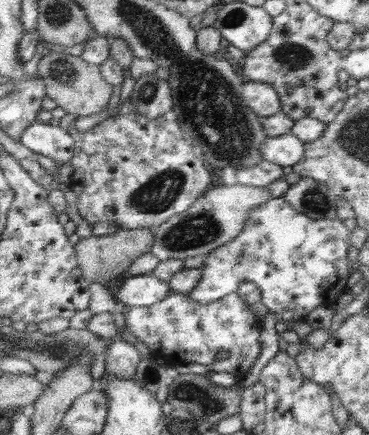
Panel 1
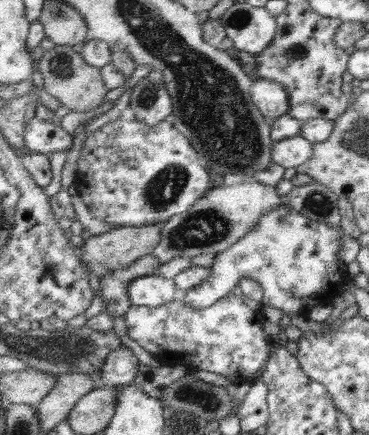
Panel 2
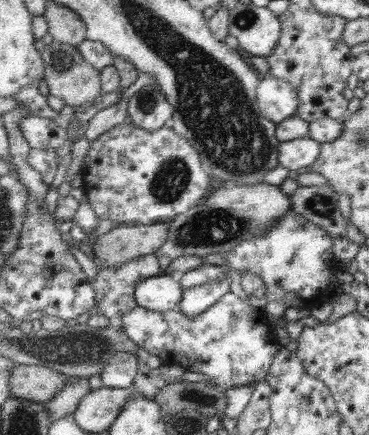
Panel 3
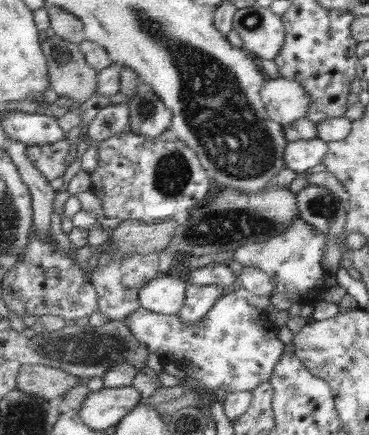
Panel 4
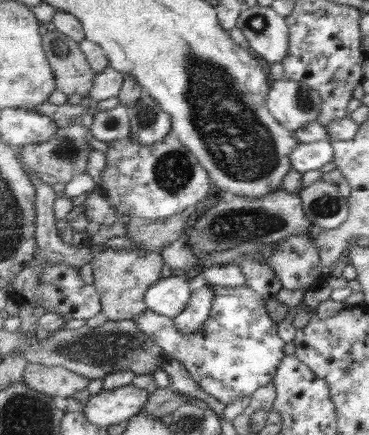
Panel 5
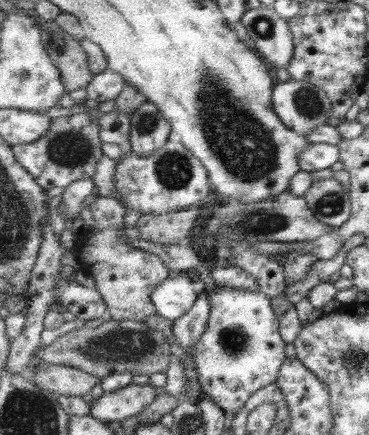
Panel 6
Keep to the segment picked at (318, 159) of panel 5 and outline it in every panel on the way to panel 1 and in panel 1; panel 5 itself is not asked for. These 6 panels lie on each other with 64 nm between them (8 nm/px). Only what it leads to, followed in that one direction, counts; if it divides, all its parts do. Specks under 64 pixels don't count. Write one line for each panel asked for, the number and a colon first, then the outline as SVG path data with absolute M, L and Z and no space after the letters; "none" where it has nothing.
1: M297 134L269 138L263 146L263 154L267 162L281 164L283 168L295 168L307 156L307 142Z
2: M295 136L283 142L277 142L273 146L273 160L275 164L285 166L285 170L293 168L299 170L299 166L311 162L315 154L315 144L309 142L305 136Z
3: M303 138L293 142L283 142L279 146L281 150L281 166L289 172L301 172L305 168L311 168L317 164L317 160L323 156L323 144L315 138Z
4: M323 138L311 142L293 142L287 148L287 168L297 174L307 174L307 170L319 166L329 156L329 142Z

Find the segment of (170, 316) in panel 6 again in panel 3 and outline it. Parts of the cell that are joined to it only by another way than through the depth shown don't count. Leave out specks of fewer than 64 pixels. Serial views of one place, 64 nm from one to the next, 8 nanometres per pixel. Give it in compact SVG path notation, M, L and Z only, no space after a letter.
M163 274L139 284L137 300L143 308L155 312L173 312L179 310L181 302L185 300L185 286L179 282L179 276Z

